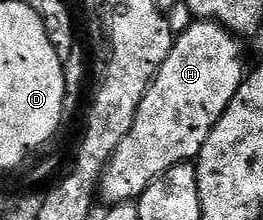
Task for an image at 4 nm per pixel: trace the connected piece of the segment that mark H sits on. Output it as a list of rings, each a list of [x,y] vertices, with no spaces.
[[[194,20],[182,34],[174,37],[167,60],[163,60],[149,91],[139,104],[139,112],[135,116],[135,124],[131,124],[131,132],[123,136],[119,148],[115,148],[111,160],[105,165],[99,194],[106,198],[106,203],[133,202],[140,198],[156,178],[163,176],[167,168],[175,168],[181,162],[193,162],[196,159],[207,136],[211,136],[227,104],[231,104],[235,92],[247,77],[247,65],[245,66],[245,58],[241,55],[240,45],[242,43],[233,31],[225,29],[220,22],[204,20]]]

